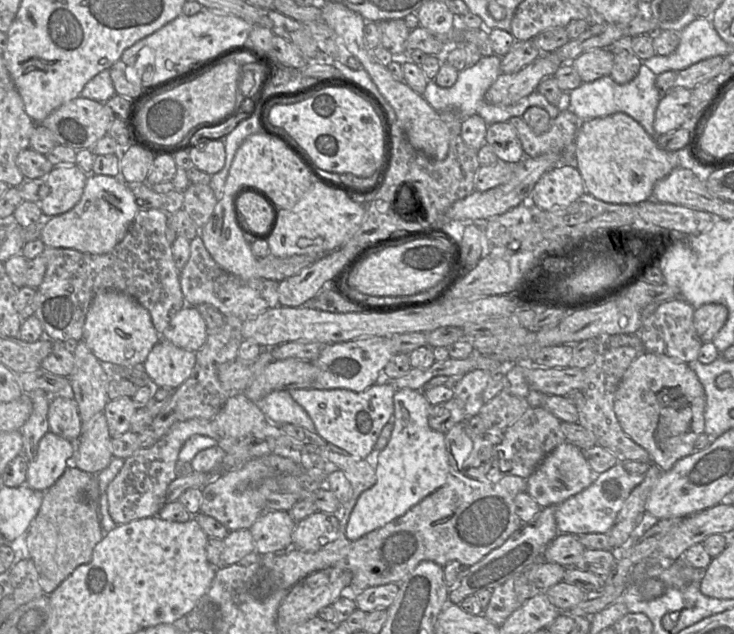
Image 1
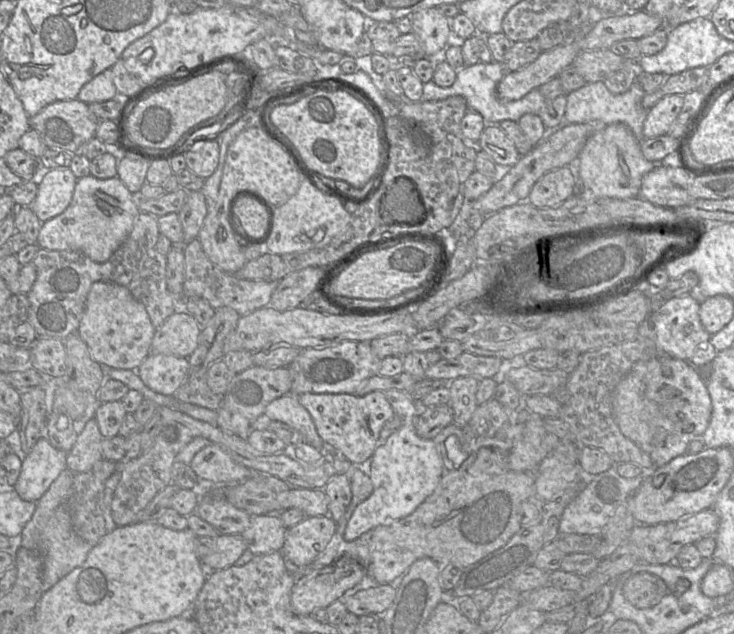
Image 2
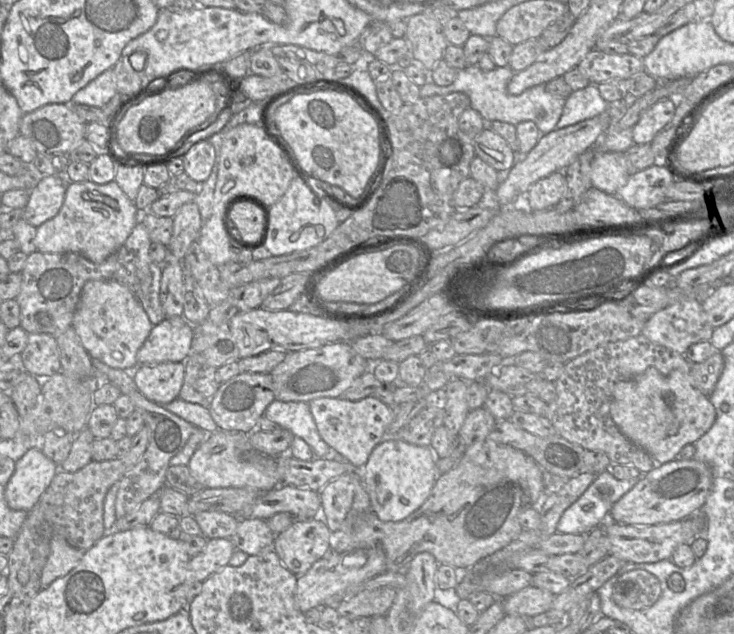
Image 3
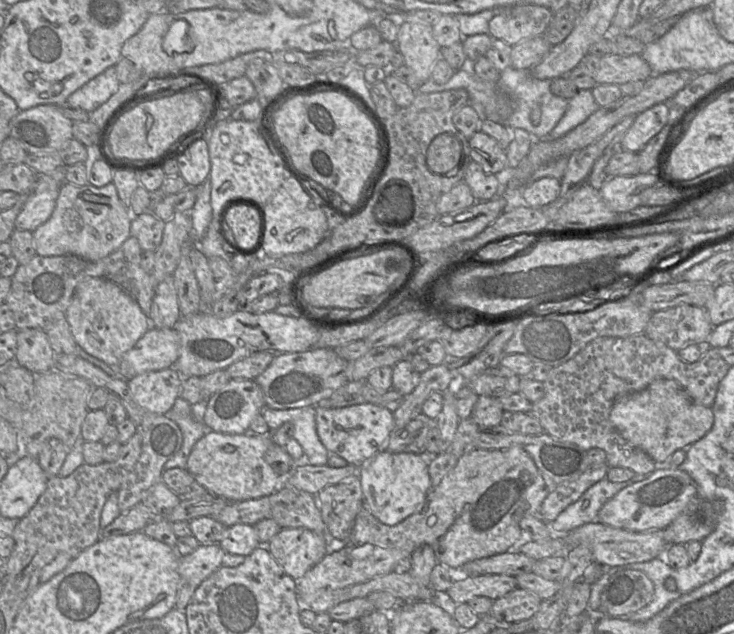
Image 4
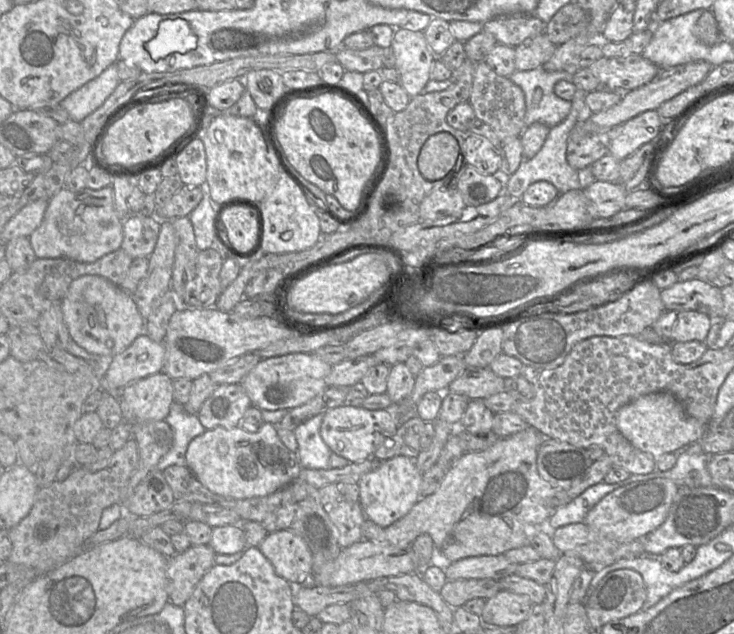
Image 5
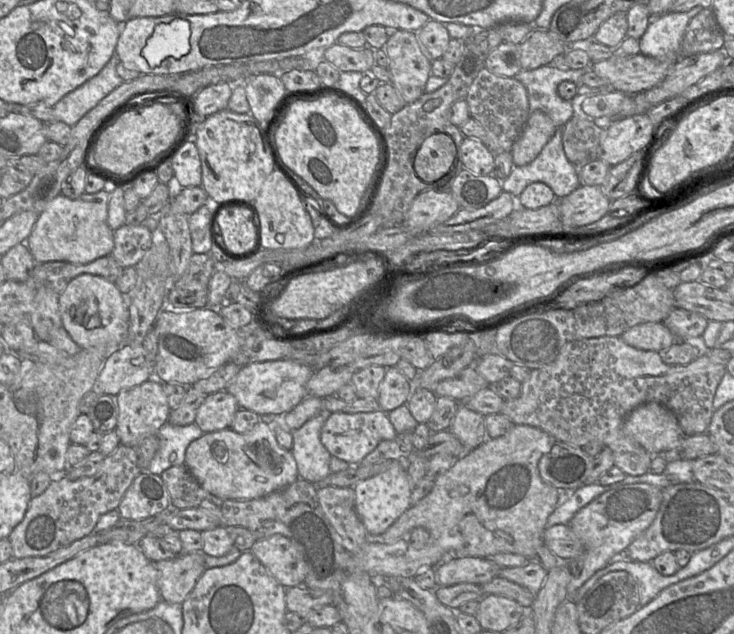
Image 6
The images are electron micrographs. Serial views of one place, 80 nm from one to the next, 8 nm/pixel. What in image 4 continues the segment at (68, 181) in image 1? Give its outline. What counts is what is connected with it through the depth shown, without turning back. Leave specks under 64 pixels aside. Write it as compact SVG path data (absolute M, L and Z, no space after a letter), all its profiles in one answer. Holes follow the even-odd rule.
M47 190L27 195L27 201L16 218L15 229L33 232L44 224L55 209L58 193L59 190Z

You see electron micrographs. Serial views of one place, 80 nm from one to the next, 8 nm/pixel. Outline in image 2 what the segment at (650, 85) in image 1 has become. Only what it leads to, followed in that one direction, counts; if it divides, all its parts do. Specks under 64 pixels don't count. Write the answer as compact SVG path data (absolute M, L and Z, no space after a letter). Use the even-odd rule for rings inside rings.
M603 81L586 83L581 88L567 94L562 125L592 123L596 125L596 131L598 131L607 125L622 123L627 125L634 136L641 142L645 139L643 124L648 113L641 103L644 95L645 92L637 81L634 81L630 89L622 94L611 93Z

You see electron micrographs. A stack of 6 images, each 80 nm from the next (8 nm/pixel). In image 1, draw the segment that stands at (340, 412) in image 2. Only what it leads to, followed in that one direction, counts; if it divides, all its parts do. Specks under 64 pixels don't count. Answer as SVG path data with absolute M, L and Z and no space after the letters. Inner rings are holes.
M386 379L363 392L347 389L291 389L291 397L304 408L314 423L316 433L356 459L365 459L374 449L384 425L394 413L393 396L397 389Z

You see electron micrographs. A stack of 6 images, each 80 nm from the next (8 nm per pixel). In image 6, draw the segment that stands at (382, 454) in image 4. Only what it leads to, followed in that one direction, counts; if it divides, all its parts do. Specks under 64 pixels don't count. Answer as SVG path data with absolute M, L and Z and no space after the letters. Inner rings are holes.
M392 461L383 472L361 480L354 486L355 508L368 534L384 533L410 507L413 489L406 470L405 461Z

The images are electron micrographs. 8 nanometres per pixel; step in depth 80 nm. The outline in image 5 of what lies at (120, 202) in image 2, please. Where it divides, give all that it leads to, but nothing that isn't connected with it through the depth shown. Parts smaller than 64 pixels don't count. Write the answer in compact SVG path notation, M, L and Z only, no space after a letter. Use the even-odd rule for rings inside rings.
M111 185L99 190L84 188L76 192L62 188L49 200L42 223L29 240L36 258L68 258L93 263L121 248L123 220L115 210Z

